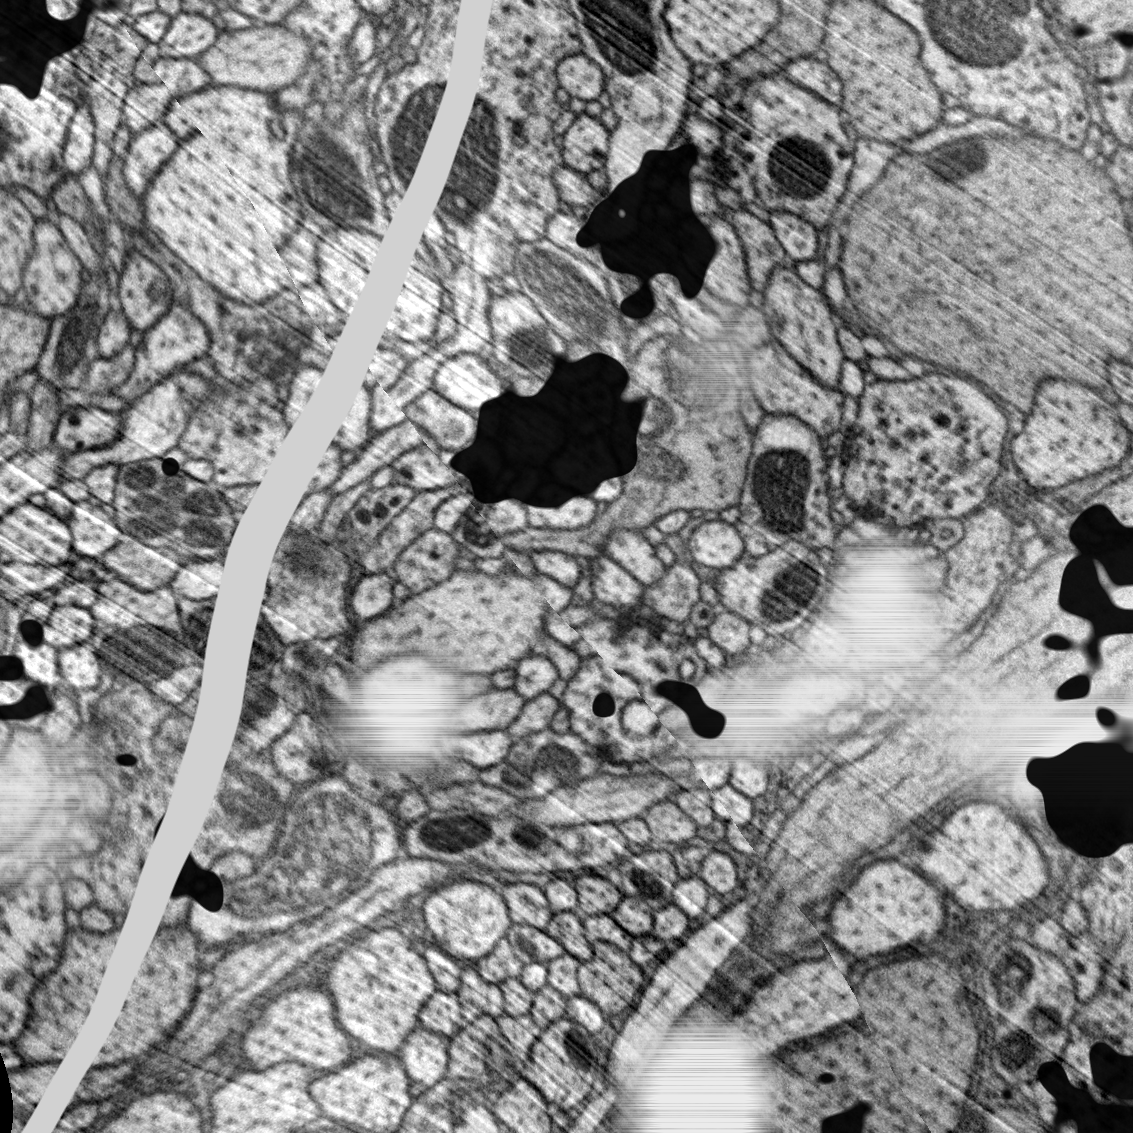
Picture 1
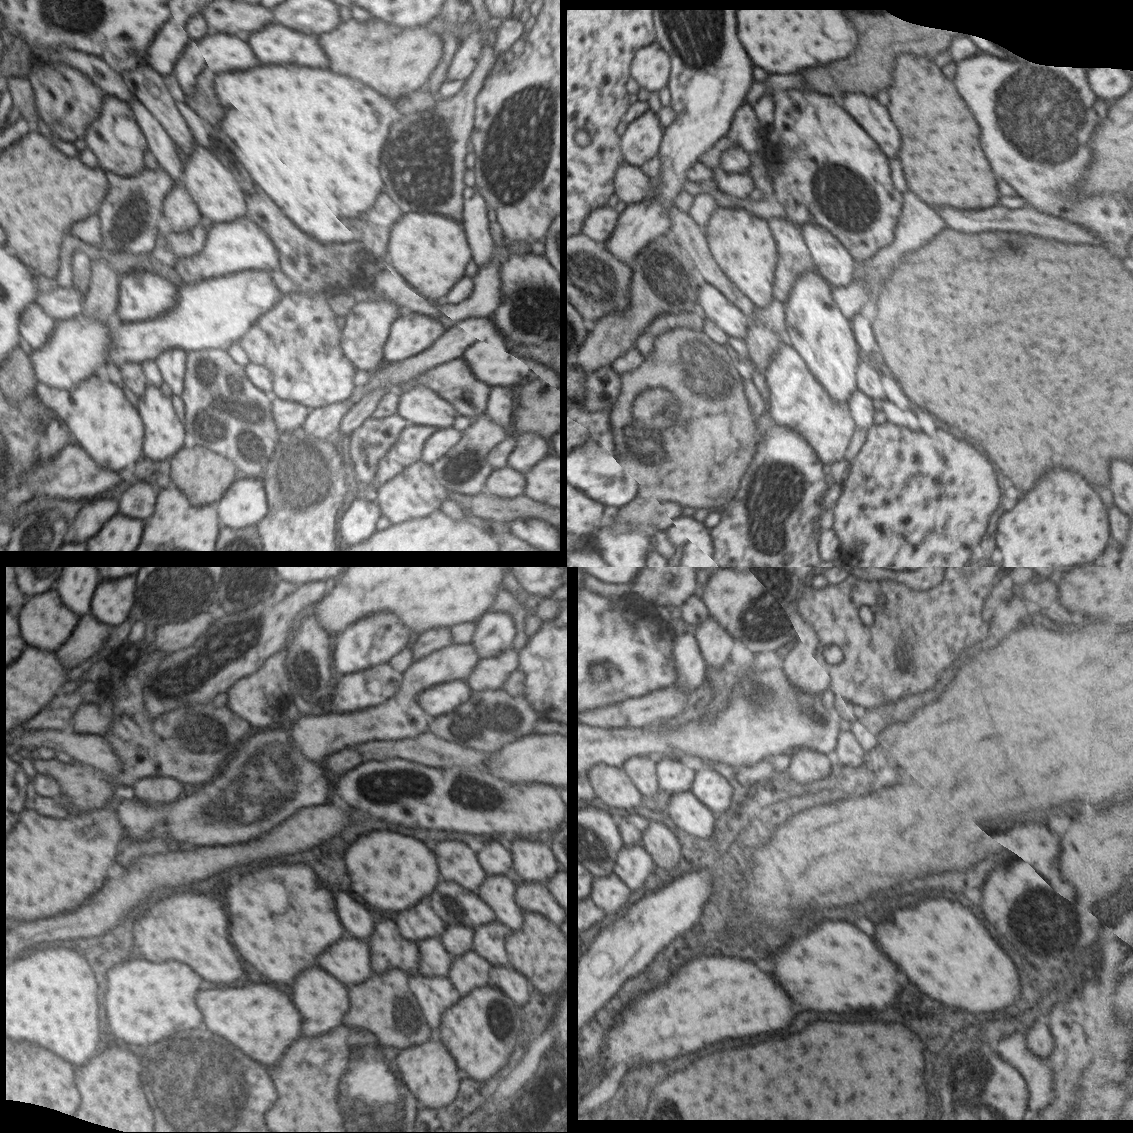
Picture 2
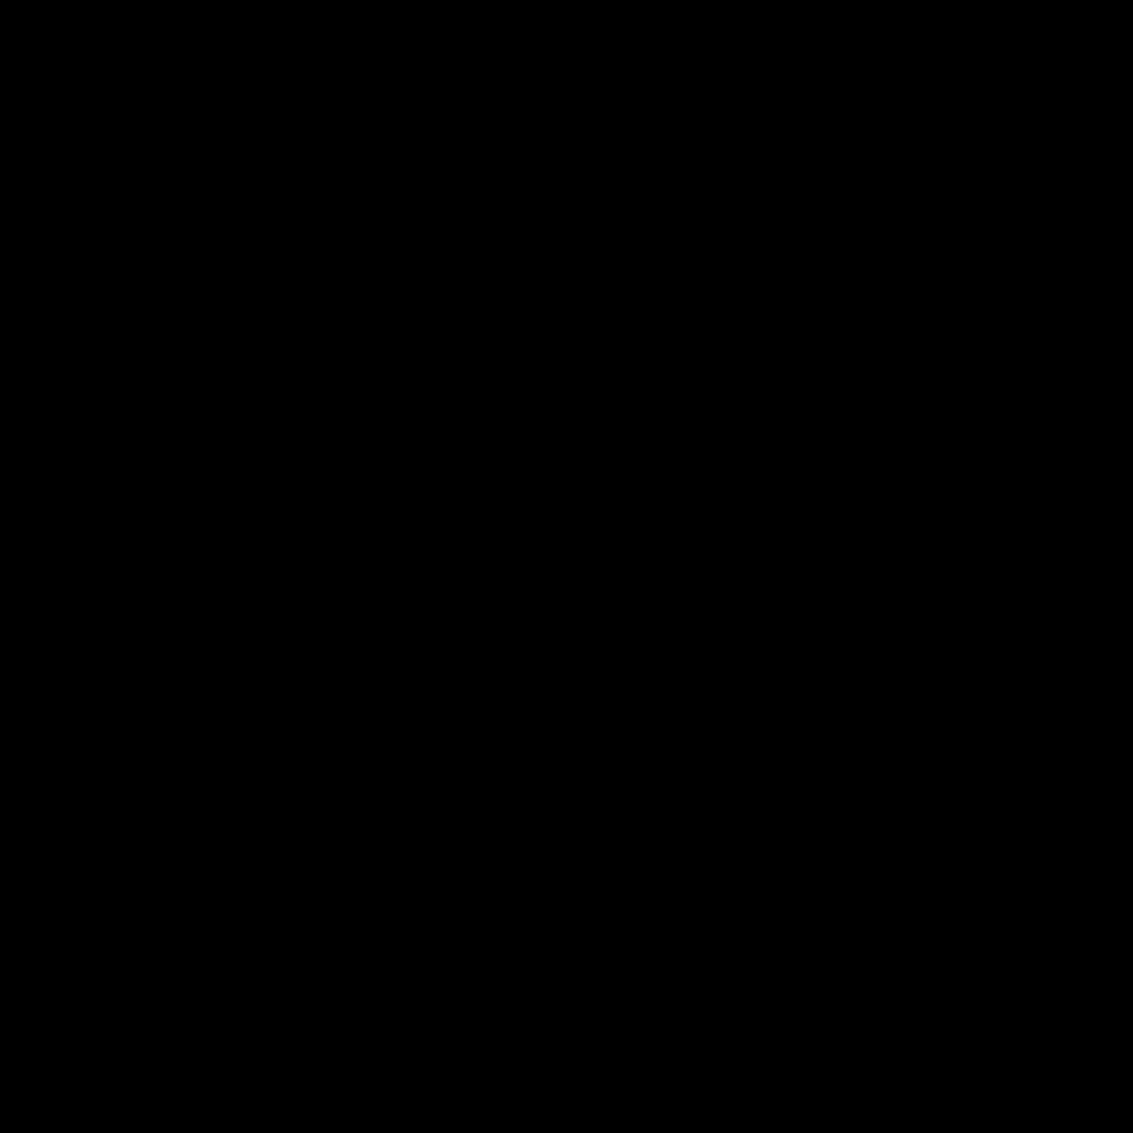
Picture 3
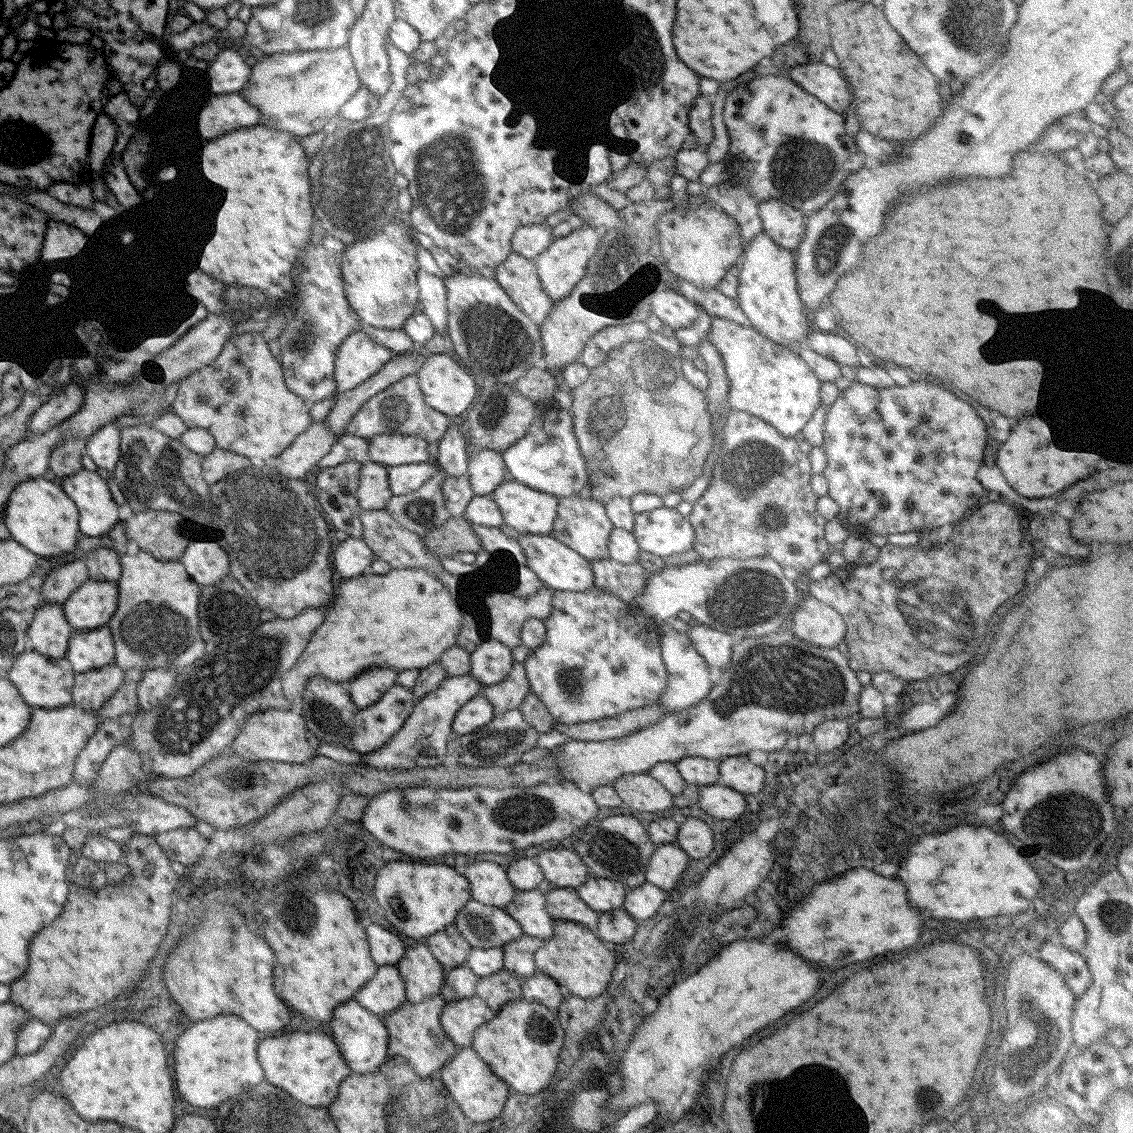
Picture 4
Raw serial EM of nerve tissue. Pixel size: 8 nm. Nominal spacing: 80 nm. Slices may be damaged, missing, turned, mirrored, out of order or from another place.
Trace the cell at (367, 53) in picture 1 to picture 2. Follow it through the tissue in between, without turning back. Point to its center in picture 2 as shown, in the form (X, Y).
(470, 51)

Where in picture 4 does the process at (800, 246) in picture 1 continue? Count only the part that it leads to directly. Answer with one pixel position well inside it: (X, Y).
(786, 226)

